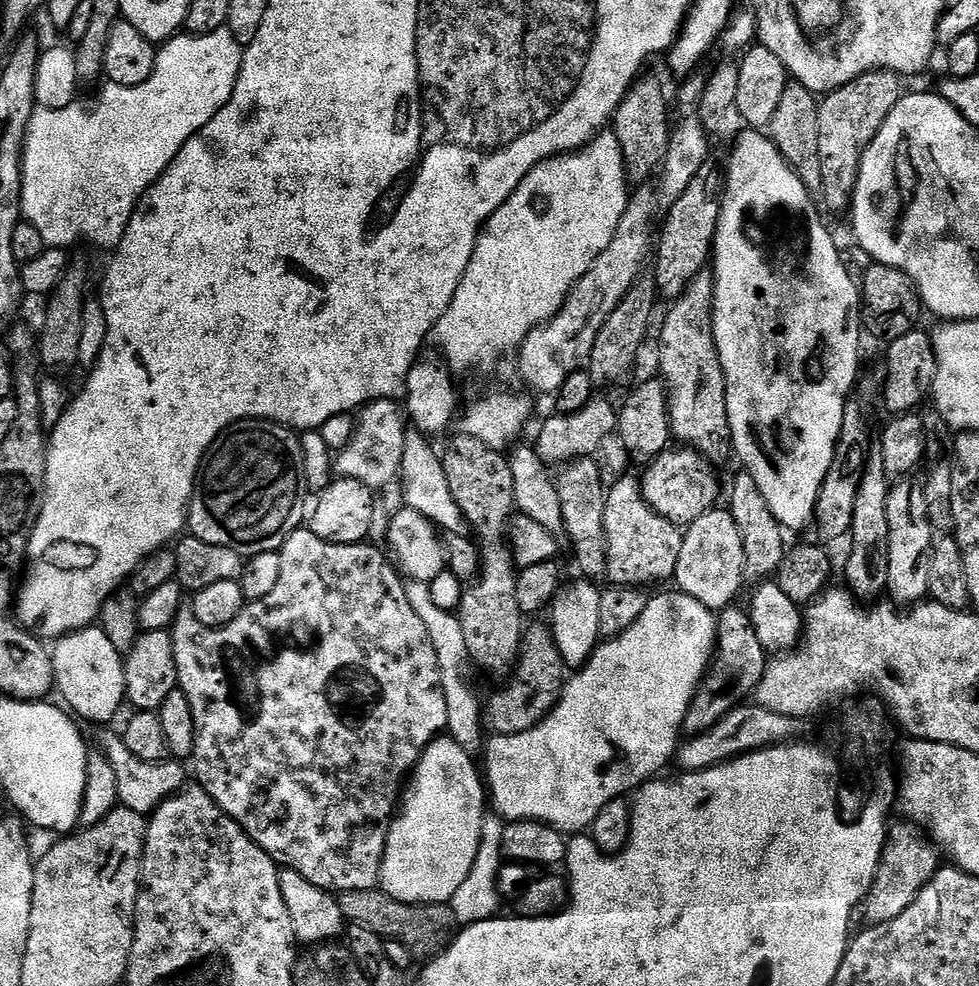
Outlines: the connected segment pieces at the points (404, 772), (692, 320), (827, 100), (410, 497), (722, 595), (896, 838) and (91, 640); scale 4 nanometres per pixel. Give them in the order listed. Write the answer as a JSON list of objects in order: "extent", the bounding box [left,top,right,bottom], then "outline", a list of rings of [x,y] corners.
[{"extent":[170,526,448,894],"outline":[[[301,526],[279,554],[282,558],[282,575],[278,577],[278,586],[274,586],[273,592],[266,594],[266,598],[251,601],[240,611],[238,618],[234,618],[234,622],[225,628],[207,628],[198,622],[191,607],[184,606],[170,629],[180,679],[178,688],[186,694],[196,723],[196,749],[191,759],[196,760],[199,787],[206,789],[218,807],[240,823],[244,833],[262,850],[266,850],[266,854],[270,854],[281,869],[294,870],[314,886],[325,888],[333,894],[370,890],[380,883],[388,828],[397,811],[402,789],[426,746],[448,727],[438,654],[426,630],[426,622],[422,622],[414,606],[410,606],[408,589],[401,573],[390,560],[388,565],[387,558],[372,542],[335,544],[318,538],[311,527]]]},{"extent":[660,274,733,462],"outline":[[[708,274],[696,276],[688,283],[688,289],[671,305],[668,317],[660,328],[660,372],[664,387],[668,389],[668,417],[672,423],[672,435],[681,445],[695,448],[709,460],[719,462],[733,455],[730,422],[726,410],[726,378],[714,338],[712,307],[716,297],[713,277]]]},{"extent":[818,71,902,209],"outline":[[[887,71],[870,72],[827,93],[819,101],[818,154],[822,160],[822,170],[818,180],[819,183],[824,183],[824,200],[830,207],[844,209],[849,207],[850,197],[856,190],[860,157],[864,155],[864,149],[869,142],[875,138],[890,110],[901,100],[900,82],[902,80],[899,75],[889,74]]]},{"extent":[400,428,468,534],"outline":[[[410,428],[404,434],[405,446],[403,460],[400,468],[400,482],[408,488],[405,494],[405,505],[422,513],[437,529],[448,534],[463,534],[468,530],[468,523],[465,515],[461,511],[458,502],[451,492],[445,461],[438,456],[429,440],[419,429]]]},{"extent":[674,510,746,610],"outline":[[[713,510],[702,514],[692,524],[683,529],[682,554],[678,554],[678,566],[674,584],[690,598],[702,602],[702,606],[713,610],[723,610],[746,584],[744,575],[744,554],[742,534],[738,524],[728,510]]]},{"extent":[862,822,942,925],"outline":[[[916,822],[904,823],[908,824],[893,823],[888,829],[888,839],[884,841],[876,877],[862,901],[865,925],[885,924],[898,918],[898,914],[902,914],[902,910],[906,910],[906,906],[918,898],[918,894],[942,867],[941,853],[926,835],[925,829]]]},{"extent":[52,626,126,720],"outline":[[[99,626],[79,628],[67,636],[57,639],[52,648],[52,661],[56,675],[55,691],[84,720],[112,720],[116,711],[126,704],[126,674],[124,673],[125,657],[110,642],[110,638]]]}]

